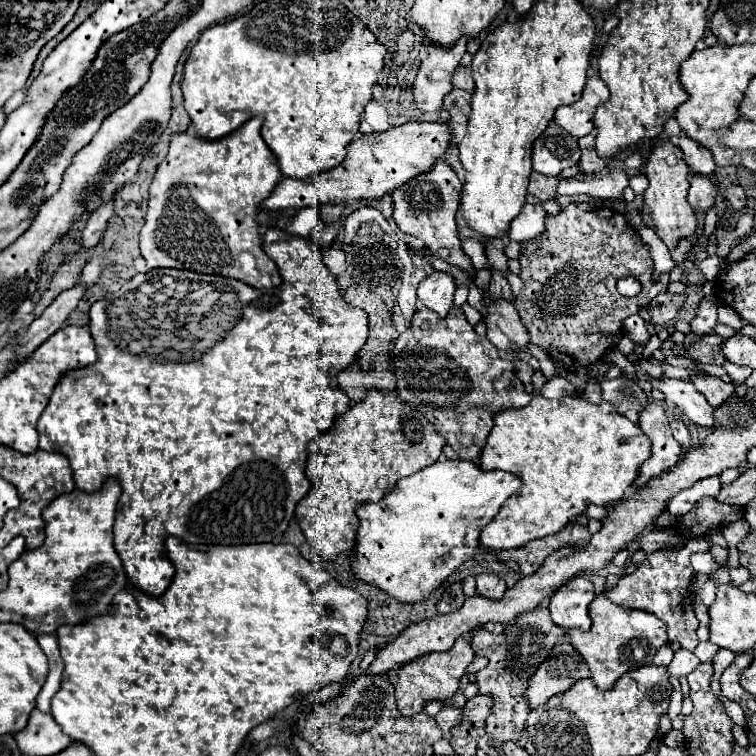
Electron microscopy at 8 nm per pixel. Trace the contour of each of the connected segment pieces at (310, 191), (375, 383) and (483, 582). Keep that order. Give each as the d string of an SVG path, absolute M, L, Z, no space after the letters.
M410 121L400 127L390 127L382 133L360 135L348 145L346 159L328 171L322 171L308 179L282 177L268 199L260 203L260 209L284 209L284 207L316 207L330 201L360 201L380 199L384 193L394 191L414 175L428 171L440 157L444 157L450 141L450 127L446 123L422 123Z
M356 231L356 237L350 245L344 245L346 253L346 271L338 275L338 279L350 279L350 285L344 289L344 299L350 305L356 305L368 313L370 319L370 335L366 345L358 351L350 367L338 373L340 389L350 397L352 403L358 403L366 397L368 391L384 391L390 393L396 387L394 379L394 363L392 363L392 347L394 339L398 339L398 331L392 323L392 309L400 295L406 295L406 259L402 253L408 253L408 245L400 231L378 233L378 231Z
M476 575L476 593L482 595L482 597L488 597L488 599L500 599L506 591L506 583L504 579L496 577L496 575Z

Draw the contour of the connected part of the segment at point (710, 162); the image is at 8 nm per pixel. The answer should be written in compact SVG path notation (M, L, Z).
M682 135L680 141L678 141L678 147L684 153L684 161L692 169L692 173L696 173L696 175L710 175L716 169L712 153L706 151L696 141L692 141L690 137Z

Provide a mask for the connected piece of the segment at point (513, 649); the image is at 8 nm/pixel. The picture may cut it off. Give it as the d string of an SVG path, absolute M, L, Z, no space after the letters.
M522 613L512 625L504 629L504 633L494 635L486 629L478 629L472 635L472 649L478 655L488 657L488 665L476 673L476 683L480 693L490 693L494 697L494 707L486 719L486 735L490 737L488 747L494 751L498 743L504 741L518 741L522 727L526 725L526 717L530 707L526 707L524 691L530 675L546 661L546 655L554 647L556 639L562 637L562 627L556 627L550 619L530 619L530 613Z

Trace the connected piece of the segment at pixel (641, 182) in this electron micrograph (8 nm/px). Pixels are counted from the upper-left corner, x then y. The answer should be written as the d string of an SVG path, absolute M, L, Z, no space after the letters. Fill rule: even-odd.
M642 173L629 179L629 186L633 189L636 195L643 194L644 191L647 189L648 185L649 181L647 177Z

